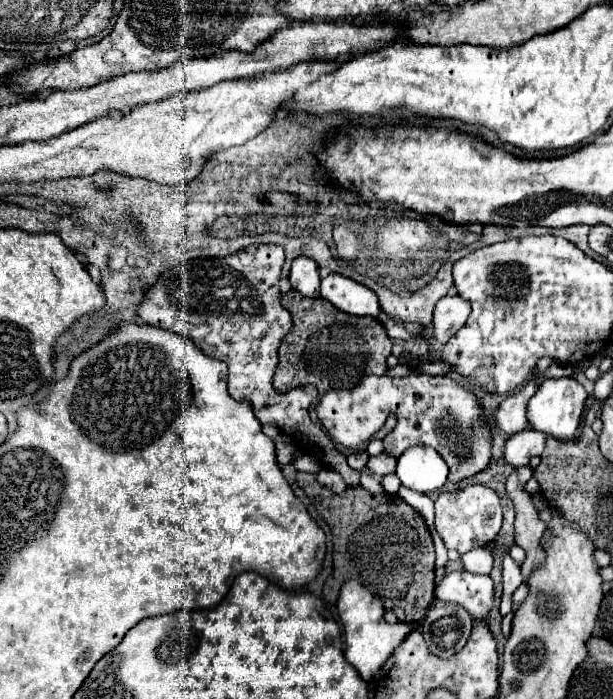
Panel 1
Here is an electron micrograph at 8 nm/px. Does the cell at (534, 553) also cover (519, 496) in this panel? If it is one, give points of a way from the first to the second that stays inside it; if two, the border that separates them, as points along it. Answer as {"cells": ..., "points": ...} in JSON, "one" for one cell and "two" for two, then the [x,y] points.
{"cells":"one","points":[[531,533]]}

